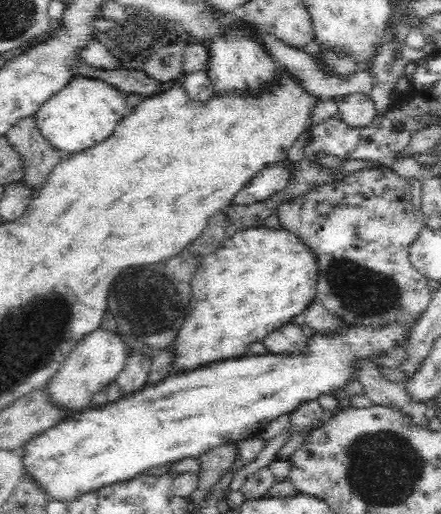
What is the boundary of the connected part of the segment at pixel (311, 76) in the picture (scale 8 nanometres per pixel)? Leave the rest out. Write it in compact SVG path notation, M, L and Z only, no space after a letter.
M249 23L249 25L251 25L255 35L259 36L259 38L265 42L265 46L268 47L269 54L273 56L273 61L275 61L276 65L285 67L285 70L289 70L295 74L297 78L301 80L301 84L305 86L305 89L319 96L319 98L335 99L339 101L348 93L359 91L361 93L369 94L372 90L374 80L370 71L359 71L357 75L353 75L353 77L349 77L349 79L337 79L334 75L324 73L316 64L316 59L303 49L297 49L291 47L291 45L288 45L287 43L279 42L279 40L273 39L270 34L261 34L251 23Z

